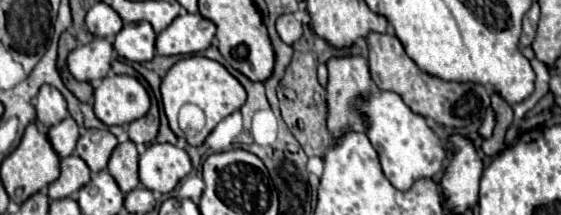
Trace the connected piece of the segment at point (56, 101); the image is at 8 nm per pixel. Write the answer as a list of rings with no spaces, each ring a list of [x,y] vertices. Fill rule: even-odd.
[[[44,86],[40,88],[36,98],[36,112],[38,112],[38,122],[50,128],[68,116],[66,100],[54,86]]]

